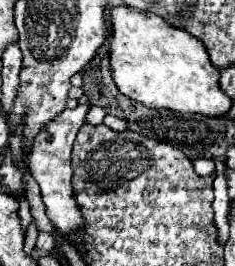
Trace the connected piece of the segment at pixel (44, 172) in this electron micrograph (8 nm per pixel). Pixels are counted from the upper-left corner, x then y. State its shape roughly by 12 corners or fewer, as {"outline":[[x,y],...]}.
{"outline":[[89,106],[63,110],[31,142],[27,166],[51,224],[71,240],[71,146]]}

